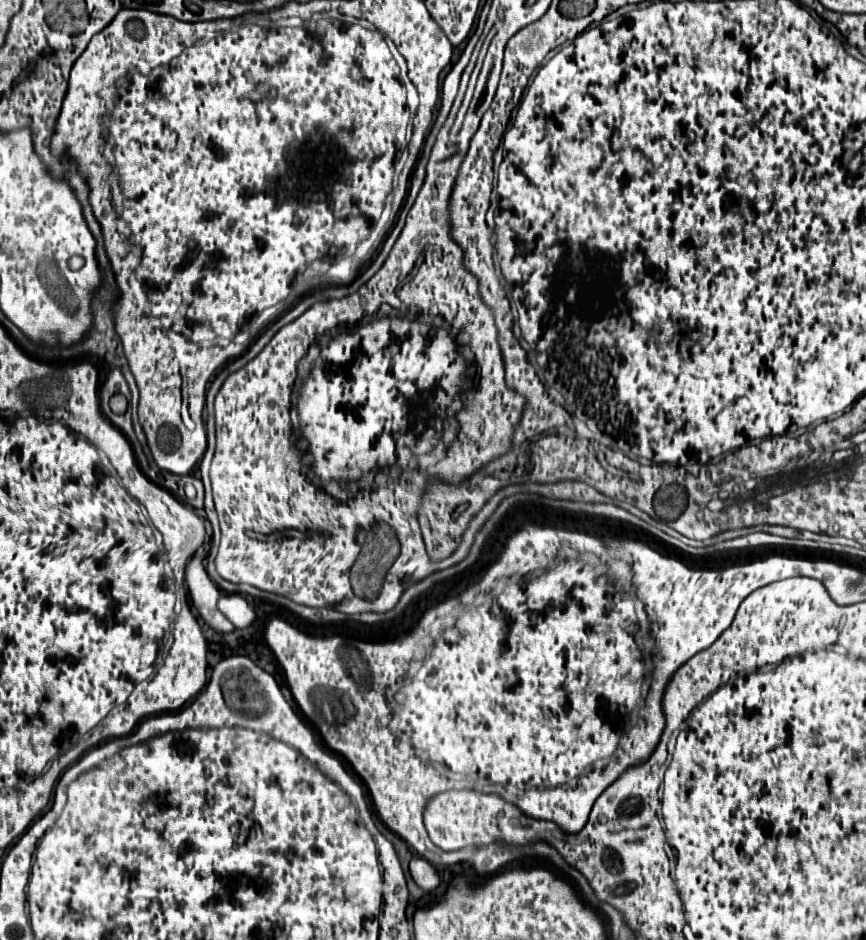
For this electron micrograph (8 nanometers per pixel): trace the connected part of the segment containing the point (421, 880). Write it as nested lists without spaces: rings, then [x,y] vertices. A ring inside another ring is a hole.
[[[413,857],[411,859],[411,865],[409,865],[409,871],[411,871],[411,877],[413,881],[423,889],[423,891],[433,891],[437,885],[439,885],[439,875],[435,871],[435,867],[421,859],[421,857]]]

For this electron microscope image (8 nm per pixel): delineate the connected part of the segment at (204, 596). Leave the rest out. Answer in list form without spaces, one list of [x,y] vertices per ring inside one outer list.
[[[193,557],[187,567],[185,567],[185,583],[189,587],[189,595],[193,601],[193,607],[199,611],[199,615],[219,633],[229,633],[233,631],[233,623],[217,609],[217,599],[221,595],[219,587],[209,579],[203,559]]]

